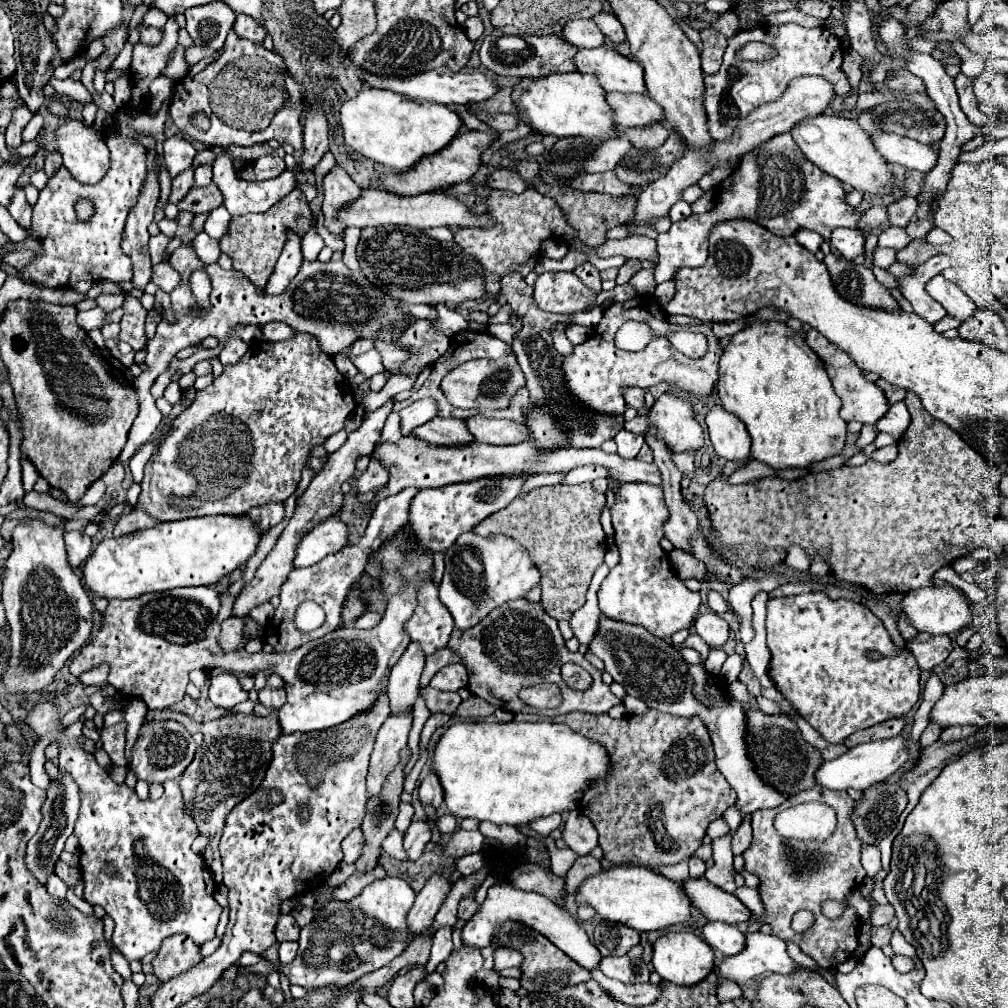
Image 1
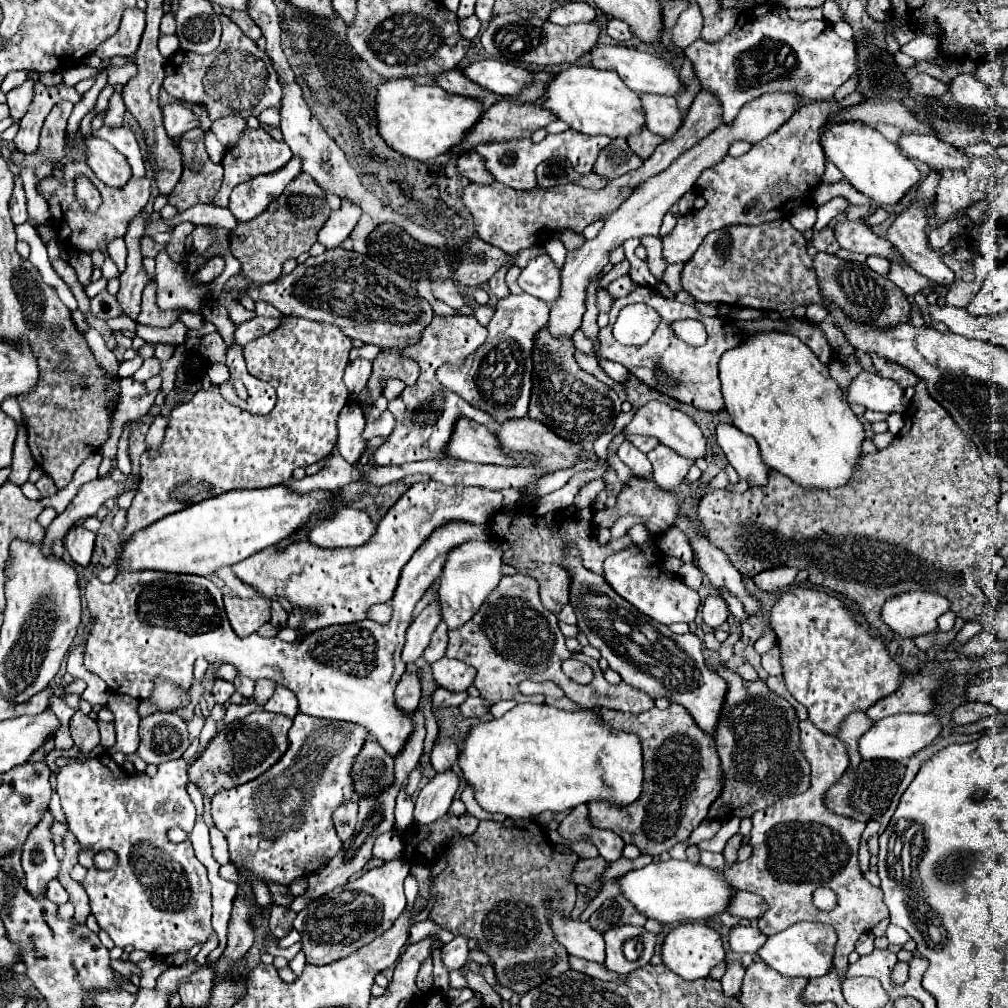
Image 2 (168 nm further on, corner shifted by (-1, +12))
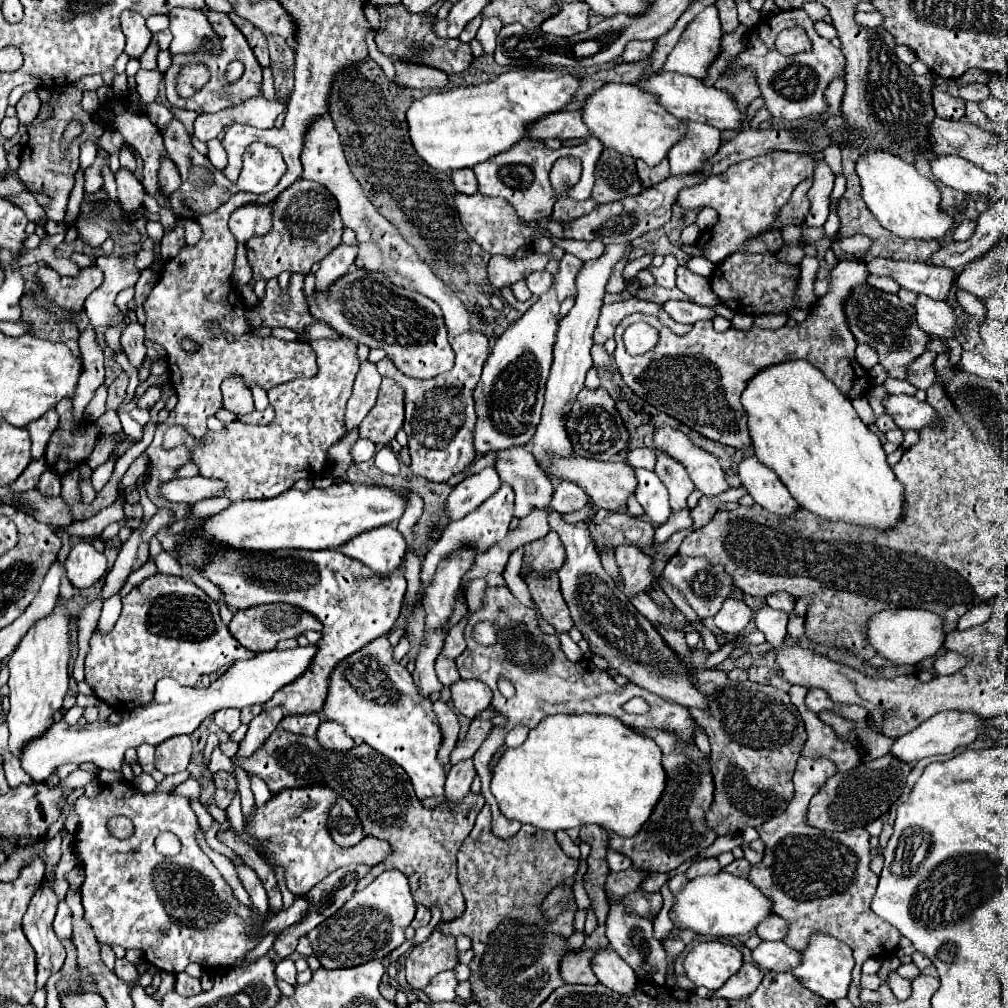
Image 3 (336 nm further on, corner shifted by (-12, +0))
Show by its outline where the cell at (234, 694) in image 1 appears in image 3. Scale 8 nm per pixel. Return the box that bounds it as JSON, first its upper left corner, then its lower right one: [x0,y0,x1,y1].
[214,710,240,734]

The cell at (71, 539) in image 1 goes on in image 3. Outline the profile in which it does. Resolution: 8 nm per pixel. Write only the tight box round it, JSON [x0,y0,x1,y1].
[66,542,106,588]

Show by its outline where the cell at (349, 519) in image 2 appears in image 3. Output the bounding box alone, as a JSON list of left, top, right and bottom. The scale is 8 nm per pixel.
[340,524,406,576]

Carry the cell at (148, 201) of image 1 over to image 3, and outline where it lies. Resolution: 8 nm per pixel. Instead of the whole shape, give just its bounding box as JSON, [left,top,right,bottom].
[120,324,146,372]

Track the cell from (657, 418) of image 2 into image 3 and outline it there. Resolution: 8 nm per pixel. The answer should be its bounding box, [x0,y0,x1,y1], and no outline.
[654,426,730,496]

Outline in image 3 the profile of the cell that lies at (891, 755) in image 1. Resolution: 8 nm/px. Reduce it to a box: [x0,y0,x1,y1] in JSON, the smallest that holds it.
[892,710,986,766]

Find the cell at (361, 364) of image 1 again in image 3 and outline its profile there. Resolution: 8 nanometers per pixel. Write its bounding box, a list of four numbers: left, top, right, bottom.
[342,362,382,438]

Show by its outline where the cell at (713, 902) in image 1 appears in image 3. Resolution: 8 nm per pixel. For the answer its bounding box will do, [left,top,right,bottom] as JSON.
[756,914,788,940]

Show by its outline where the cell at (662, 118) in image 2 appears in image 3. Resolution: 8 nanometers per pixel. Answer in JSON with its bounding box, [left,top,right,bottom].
[668,122,720,176]

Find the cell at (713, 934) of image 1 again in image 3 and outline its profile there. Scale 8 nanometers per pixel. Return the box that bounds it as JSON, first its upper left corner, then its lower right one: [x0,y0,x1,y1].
[752,942,800,972]

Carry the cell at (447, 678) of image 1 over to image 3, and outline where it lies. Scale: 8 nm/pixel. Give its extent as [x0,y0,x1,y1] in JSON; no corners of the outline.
[450,680,492,720]

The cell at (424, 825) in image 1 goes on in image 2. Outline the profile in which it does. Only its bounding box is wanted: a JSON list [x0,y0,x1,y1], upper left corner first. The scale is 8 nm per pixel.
[415,772,459,826]

